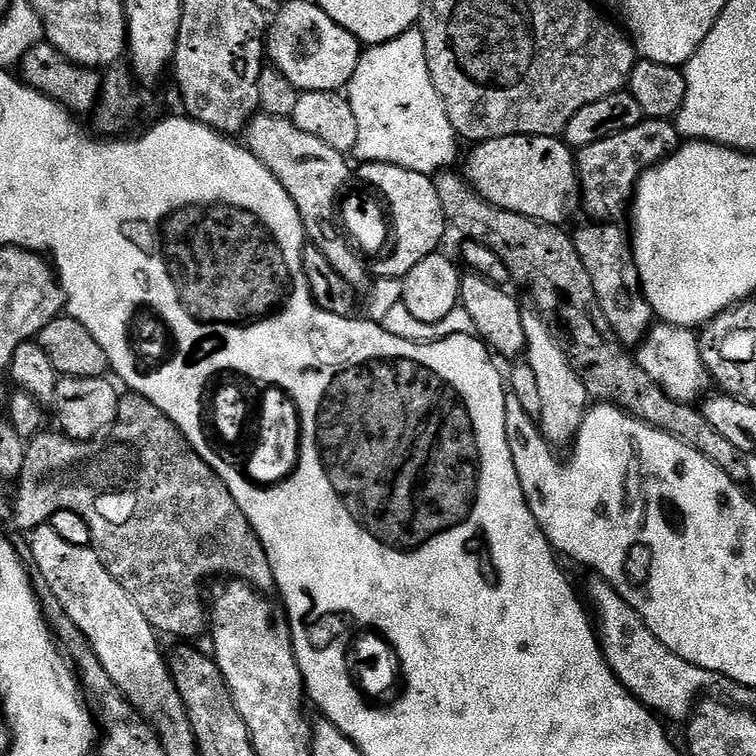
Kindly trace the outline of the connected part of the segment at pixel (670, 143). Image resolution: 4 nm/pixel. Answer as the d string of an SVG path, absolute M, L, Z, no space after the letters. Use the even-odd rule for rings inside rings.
M646 118L638 126L615 132L575 153L576 174L580 177L582 212L592 222L620 222L625 219L640 174L672 155L682 143L680 131L668 118Z

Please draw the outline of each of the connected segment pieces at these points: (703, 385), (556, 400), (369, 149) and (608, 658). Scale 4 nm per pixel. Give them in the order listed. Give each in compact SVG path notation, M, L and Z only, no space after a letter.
M663 322L653 323L642 337L634 355L642 370L646 370L646 374L650 374L650 378L654 378L658 386L662 386L667 396L678 402L692 404L709 391L707 390L708 384L710 385L708 367L700 357L700 337L693 329L680 328L676 324Z
M535 306L521 307L522 326L526 330L526 363L534 370L534 379L538 381L538 395L542 410L538 417L540 431L549 444L559 446L571 445L584 421L584 415L590 407L590 397L582 378L566 358L562 346L556 341L556 335L548 329L548 324L540 317Z
M413 26L410 31L404 31L398 38L386 43L367 47L361 53L346 95L359 124L358 142L352 151L353 157L358 158L357 161L390 163L431 176L453 165L451 163L458 152L458 137L446 114L441 96L430 78L425 58L424 33L419 27Z
M593 575L591 579L587 599L590 604L592 599L591 607L594 609L594 624L598 629L600 649L604 651L604 660L619 678L620 685L645 708L659 714L665 721L687 721L693 715L701 697L711 693L708 692L711 688L722 684L721 677L686 662L686 658L678 658L674 650L662 646L662 642L654 638L650 626L642 622L638 610L634 610L630 602L626 602L626 598L622 598L622 594L618 594L610 582L598 575Z

